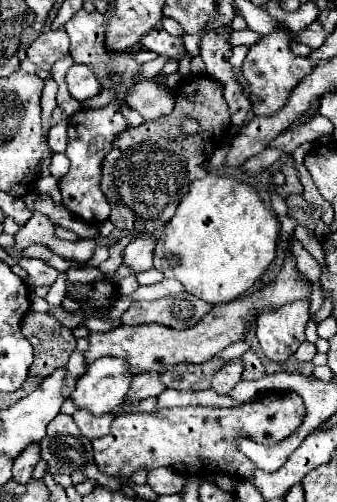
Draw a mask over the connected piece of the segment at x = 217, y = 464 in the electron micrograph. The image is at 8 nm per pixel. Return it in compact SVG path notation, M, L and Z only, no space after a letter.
M269 392L263 394L263 400L255 400L251 404L245 404L241 408L203 408L203 406L187 406L187 408L157 408L155 412L129 412L129 414L119 414L115 416L111 430L107 436L101 438L93 438L91 446L93 446L93 456L95 456L95 464L103 474L109 476L119 476L119 478L129 478L135 470L153 470L159 466L167 466L173 468L175 472L183 474L183 476L215 476L225 474L225 476L235 476L241 480L249 480L255 472L255 464L249 462L249 458L241 452L237 452L235 448L235 436L243 434L247 438L251 438L253 442L259 444L277 444L281 440L285 440L287 436L291 436L297 426L303 420L303 400L301 396L287 396L287 394L277 394L277 392Z

